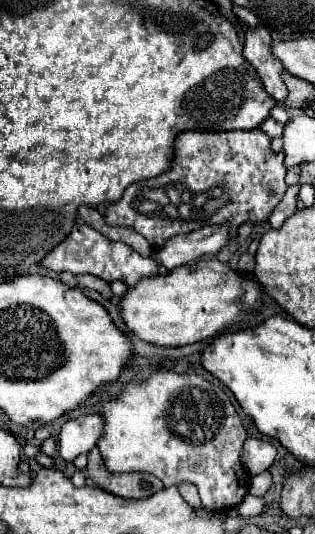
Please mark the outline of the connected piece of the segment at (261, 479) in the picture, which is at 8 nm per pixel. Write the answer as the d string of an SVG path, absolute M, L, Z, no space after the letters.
M266 470L266 472L262 472L262 474L252 476L252 480L250 480L250 490L248 490L248 492L250 492L252 496L264 496L270 486L272 486L272 474Z

